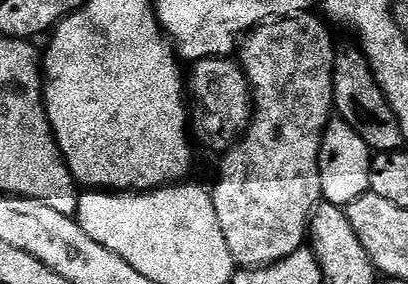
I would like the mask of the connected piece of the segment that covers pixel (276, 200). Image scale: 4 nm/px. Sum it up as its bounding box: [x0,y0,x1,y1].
[211,16,337,268]

